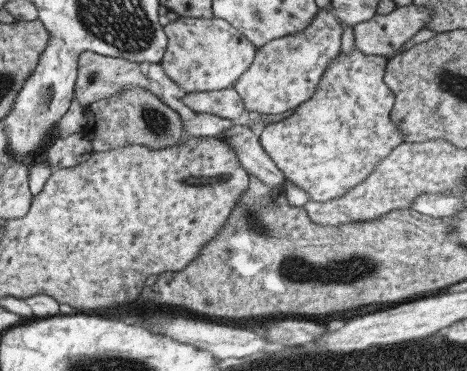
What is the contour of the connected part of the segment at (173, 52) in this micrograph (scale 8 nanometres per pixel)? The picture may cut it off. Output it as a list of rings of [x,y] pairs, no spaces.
[[[179,16],[175,21],[164,21],[161,26],[166,35],[166,48],[159,64],[170,81],[185,93],[228,88],[251,64],[256,51],[252,43],[224,19]]]

